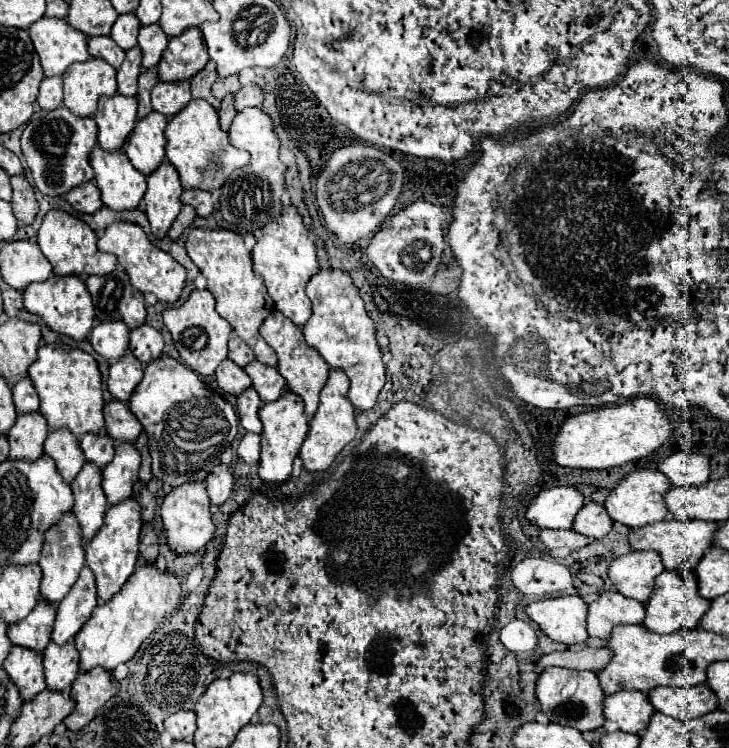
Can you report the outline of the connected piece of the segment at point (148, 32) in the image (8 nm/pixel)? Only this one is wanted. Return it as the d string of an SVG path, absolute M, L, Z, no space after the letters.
M148 25L140 27L138 35L138 47L142 49L142 69L154 69L162 57L162 51L168 45L166 33L160 29L160 25Z

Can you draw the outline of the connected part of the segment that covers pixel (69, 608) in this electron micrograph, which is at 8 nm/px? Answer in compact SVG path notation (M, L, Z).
M84 567L78 575L76 585L72 585L70 593L56 607L52 641L56 641L56 645L66 645L68 641L72 641L74 635L90 619L96 605L96 581L92 577L92 571Z

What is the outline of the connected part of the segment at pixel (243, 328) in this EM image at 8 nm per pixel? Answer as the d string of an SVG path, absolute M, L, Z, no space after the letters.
M190 229L186 239L186 251L194 261L194 265L200 269L200 273L206 277L208 291L216 299L216 311L232 325L234 333L252 347L260 363L276 367L276 355L272 353L272 349L268 349L268 343L262 341L258 333L264 319L274 311L274 305L266 293L264 281L252 269L252 257L244 247L242 235L228 229L214 229L214 231Z

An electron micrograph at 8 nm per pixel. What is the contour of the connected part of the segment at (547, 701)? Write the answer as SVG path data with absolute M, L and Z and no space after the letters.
M544 669L542 675L536 681L536 699L540 703L542 713L548 715L550 723L558 723L564 727L574 727L578 731L592 731L604 725L604 715L602 715L602 701L604 701L604 691L600 689L600 683L596 681L594 671L576 671L576 669Z

